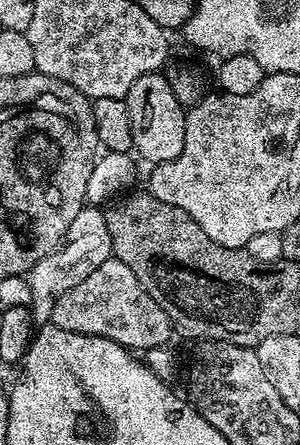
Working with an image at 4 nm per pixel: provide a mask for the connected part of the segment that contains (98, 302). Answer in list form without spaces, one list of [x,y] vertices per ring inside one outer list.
[[[115,258],[102,262],[94,274],[78,282],[74,290],[66,290],[66,294],[54,302],[50,324],[74,334],[110,338],[110,342],[118,342],[129,350],[162,348],[174,336],[172,319],[166,310],[162,310],[162,306],[146,294],[142,282],[134,278],[134,270],[130,270],[126,262]]]

